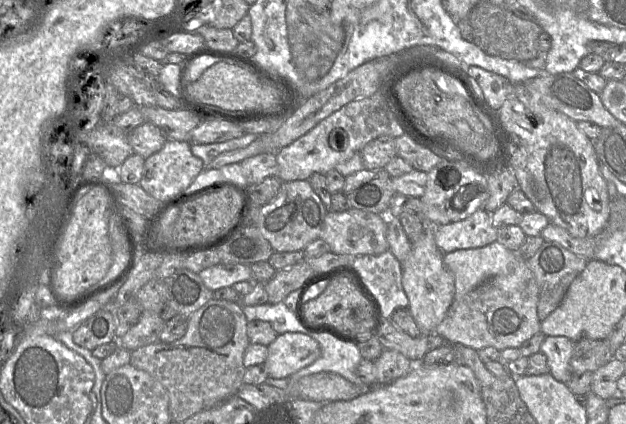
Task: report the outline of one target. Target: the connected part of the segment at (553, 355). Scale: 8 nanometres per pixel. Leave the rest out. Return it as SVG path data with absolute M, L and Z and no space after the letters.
M546 336L540 352L547 357L549 373L562 383L567 383L573 375L570 361L575 342L564 336Z

